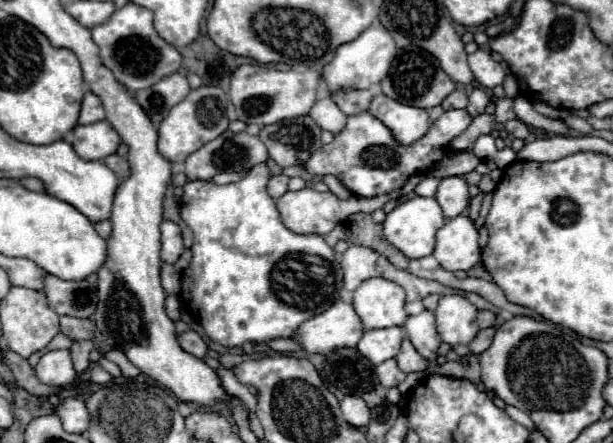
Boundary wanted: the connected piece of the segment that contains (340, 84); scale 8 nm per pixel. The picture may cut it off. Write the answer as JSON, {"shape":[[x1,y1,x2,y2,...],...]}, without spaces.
{"shape":[[371,26,353,42,341,44,337,48,335,58,327,66,323,66,323,80,331,92,341,88,355,88,355,90,371,88,373,84,379,84,383,76,387,76,391,68,391,60,395,58,395,52,397,52,397,46,391,34,383,26]]}

